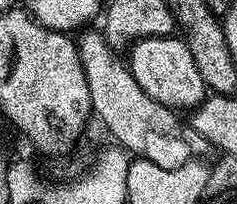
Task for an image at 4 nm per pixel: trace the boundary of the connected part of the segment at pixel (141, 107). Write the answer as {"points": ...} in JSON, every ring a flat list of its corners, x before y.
{"points":[[84,31,83,37,78,37,77,47,79,50,79,58,81,66,85,72,85,82,89,86,89,98,91,99,91,110,94,119,99,119,101,123,107,127,107,132,112,136,114,143,120,148,126,148,132,157,148,160,162,168,176,168,181,166,189,159,206,157,206,152,212,151,212,145,205,138,201,138,201,134,197,134,197,130,193,130,193,126,186,119,183,120,178,111,174,108,166,108,161,102,157,102,153,98,149,98,149,94,145,94,145,90,141,90,141,86,137,86,137,82,133,78,130,67,126,63,123,64,118,60,116,51,107,44,102,31,95,32]]}

